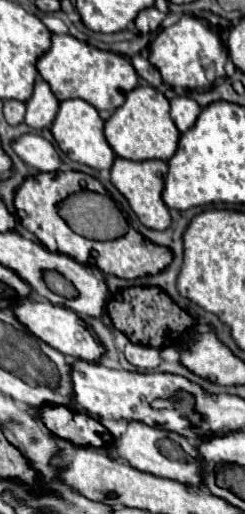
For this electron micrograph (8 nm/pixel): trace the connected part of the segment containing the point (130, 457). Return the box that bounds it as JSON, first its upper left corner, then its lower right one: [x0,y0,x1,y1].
[103,422,201,484]

